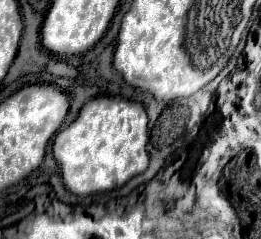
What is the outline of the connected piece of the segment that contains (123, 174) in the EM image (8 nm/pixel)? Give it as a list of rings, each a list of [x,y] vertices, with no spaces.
[[[98,95],[98,97],[90,99],[88,103],[84,103],[76,121],[70,127],[66,127],[58,133],[58,137],[54,139],[52,151],[60,163],[64,185],[74,195],[90,195],[90,193],[102,193],[102,191],[112,191],[116,187],[122,187],[132,177],[146,171],[146,167],[148,167],[146,143],[148,143],[148,115],[146,115],[144,105],[138,101]]]

